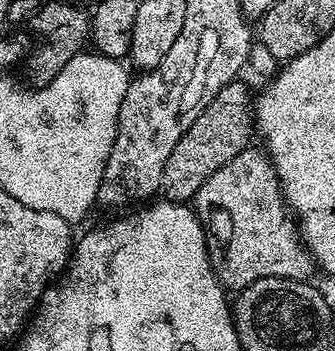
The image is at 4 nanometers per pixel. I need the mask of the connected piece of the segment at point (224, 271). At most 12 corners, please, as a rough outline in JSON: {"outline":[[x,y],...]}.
{"outline":[[244,149],[193,196],[229,291],[309,281],[313,255],[268,153]]}

